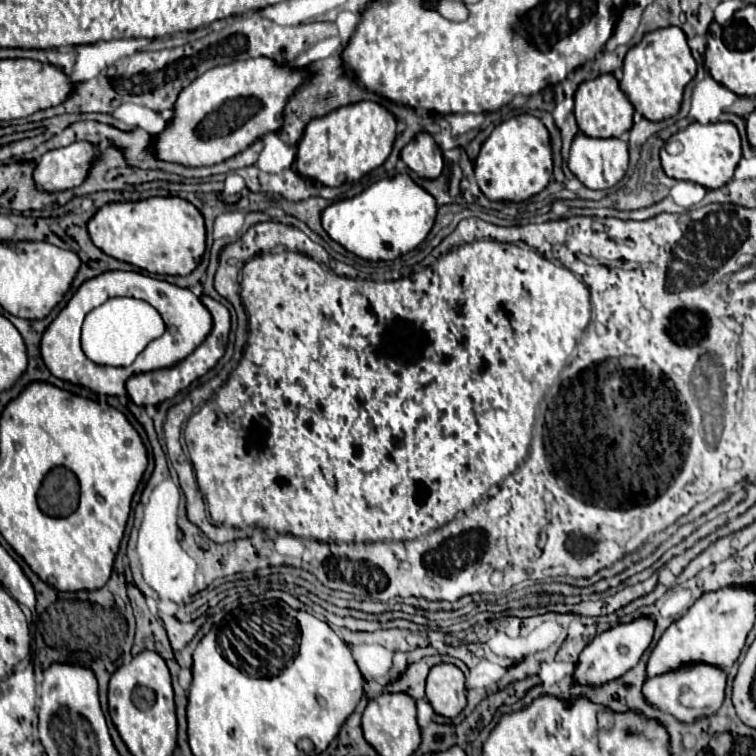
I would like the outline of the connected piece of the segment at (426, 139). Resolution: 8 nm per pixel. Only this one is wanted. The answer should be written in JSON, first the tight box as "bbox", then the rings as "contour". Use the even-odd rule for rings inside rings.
{"bbox":[400,132,444,178],"contour":[[[428,132],[414,136],[414,140],[402,148],[400,158],[412,172],[422,178],[438,178],[444,166],[442,152]]]}

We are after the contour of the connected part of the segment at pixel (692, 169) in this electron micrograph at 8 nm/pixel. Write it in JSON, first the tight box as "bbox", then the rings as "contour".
{"bbox":[660,122,742,190],"contour":[[[692,122],[690,126],[686,126],[678,134],[674,134],[674,140],[682,142],[684,148],[676,156],[670,156],[666,150],[660,152],[662,168],[664,168],[666,176],[670,176],[674,180],[696,182],[696,184],[704,186],[706,190],[716,190],[716,188],[724,186],[732,178],[732,174],[738,166],[738,160],[742,158],[740,134],[738,134],[736,126],[730,122],[716,122],[716,124],[706,124],[706,126],[700,122]]]}

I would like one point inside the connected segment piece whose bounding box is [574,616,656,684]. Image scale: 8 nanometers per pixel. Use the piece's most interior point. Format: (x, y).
(612, 653)

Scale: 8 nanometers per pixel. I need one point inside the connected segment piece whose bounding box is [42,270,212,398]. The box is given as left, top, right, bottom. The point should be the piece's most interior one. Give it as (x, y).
(188, 322)

